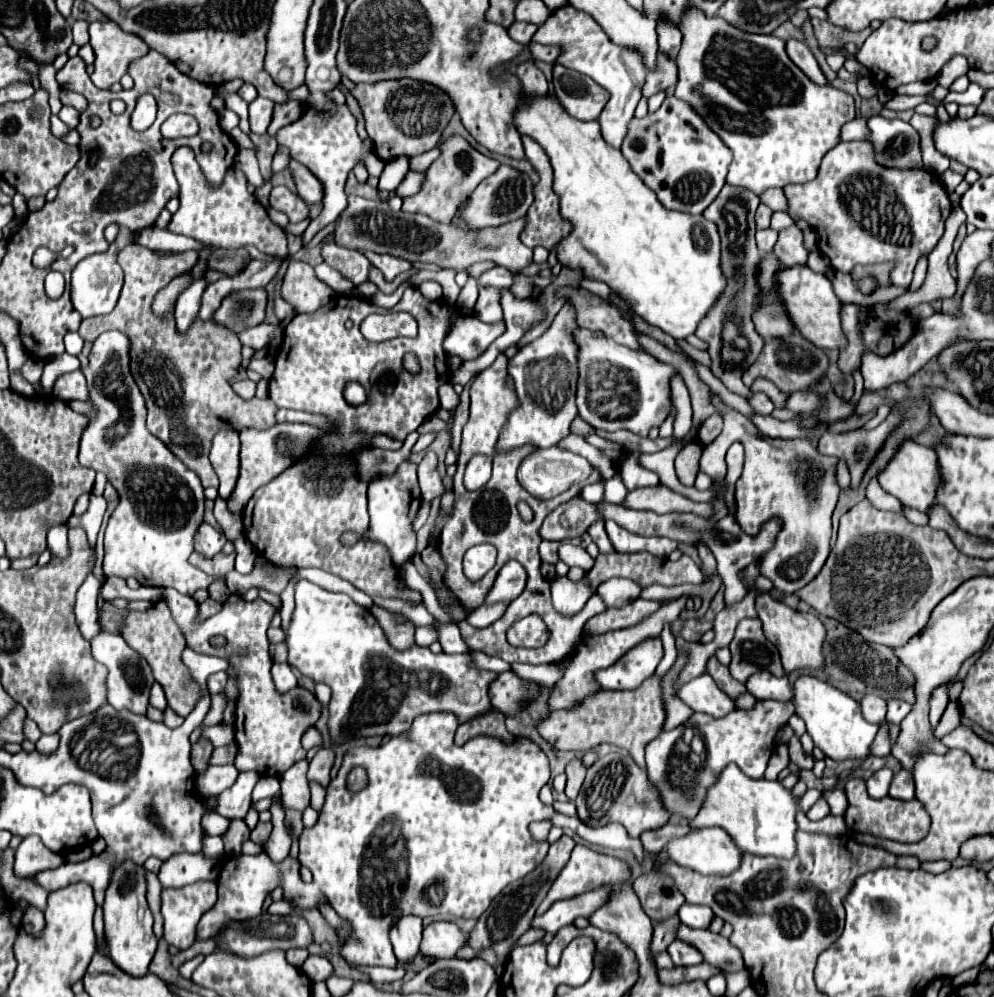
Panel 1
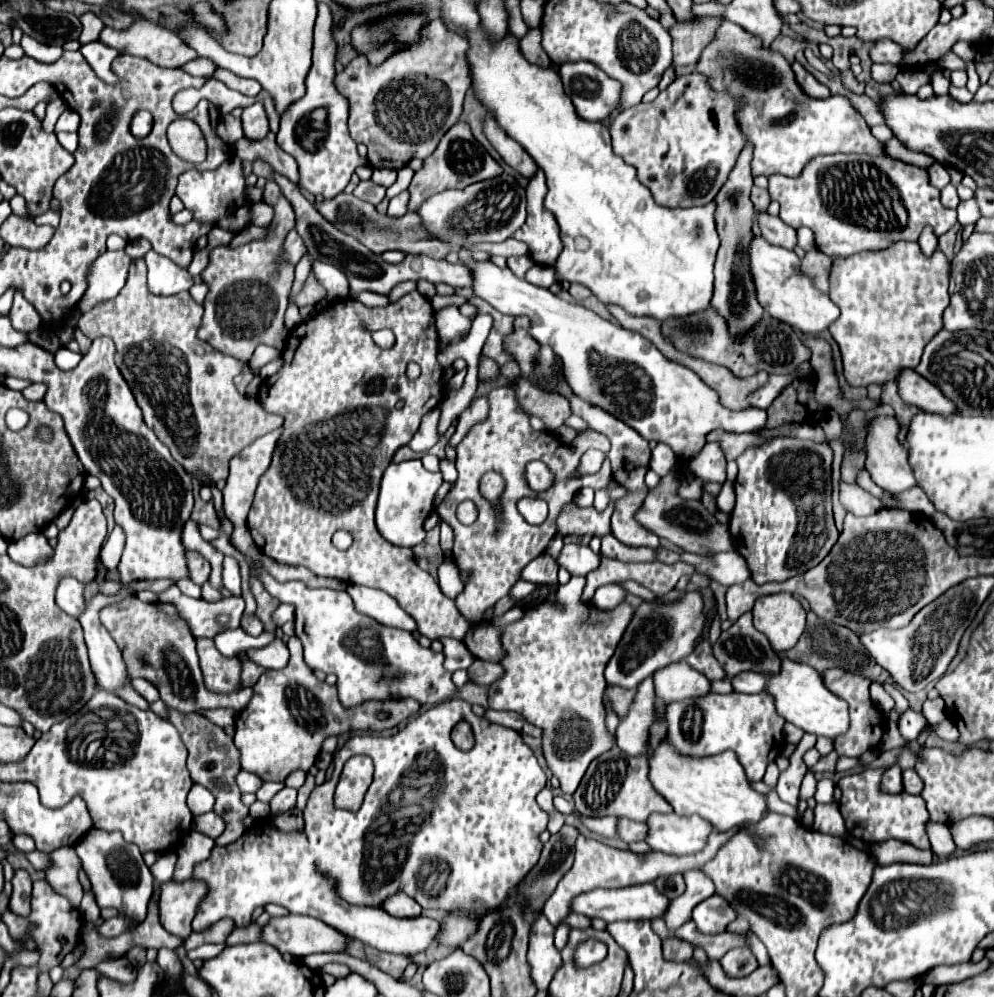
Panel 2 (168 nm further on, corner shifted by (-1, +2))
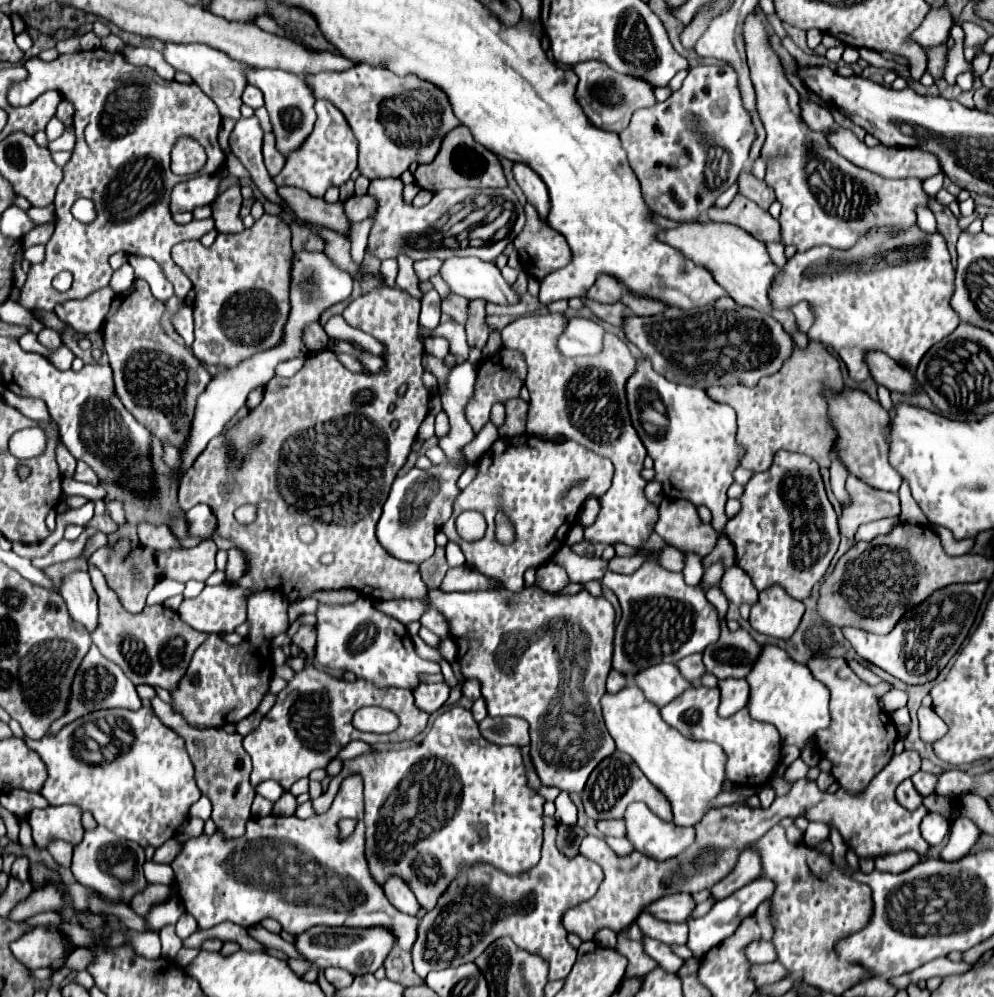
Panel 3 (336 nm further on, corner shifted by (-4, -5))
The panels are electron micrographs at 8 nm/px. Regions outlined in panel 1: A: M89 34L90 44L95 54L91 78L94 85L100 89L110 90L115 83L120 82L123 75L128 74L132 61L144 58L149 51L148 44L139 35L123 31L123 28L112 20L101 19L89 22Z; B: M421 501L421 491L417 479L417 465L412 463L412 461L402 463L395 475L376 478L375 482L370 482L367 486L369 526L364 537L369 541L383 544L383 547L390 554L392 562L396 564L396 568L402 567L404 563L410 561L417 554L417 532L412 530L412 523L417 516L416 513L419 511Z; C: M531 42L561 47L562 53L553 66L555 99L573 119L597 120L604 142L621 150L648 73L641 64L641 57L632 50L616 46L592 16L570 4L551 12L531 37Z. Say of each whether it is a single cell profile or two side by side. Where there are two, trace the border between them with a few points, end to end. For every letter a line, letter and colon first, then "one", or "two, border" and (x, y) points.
A: one
B: one
C: two, border (555, 64), (562, 64), (585, 74), (607, 92), (608, 99), (597, 120)

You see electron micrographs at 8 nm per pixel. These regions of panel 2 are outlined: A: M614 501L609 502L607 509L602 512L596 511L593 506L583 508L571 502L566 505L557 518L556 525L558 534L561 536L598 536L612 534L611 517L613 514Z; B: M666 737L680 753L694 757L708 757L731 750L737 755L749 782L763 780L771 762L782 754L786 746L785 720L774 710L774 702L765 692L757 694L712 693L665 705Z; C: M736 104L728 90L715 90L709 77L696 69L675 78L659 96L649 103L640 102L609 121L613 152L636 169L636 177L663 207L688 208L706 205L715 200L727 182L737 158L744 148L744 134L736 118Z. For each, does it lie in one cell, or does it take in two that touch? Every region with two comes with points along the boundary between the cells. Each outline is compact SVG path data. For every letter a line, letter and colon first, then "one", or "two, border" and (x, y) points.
A: one
B: one
C: one

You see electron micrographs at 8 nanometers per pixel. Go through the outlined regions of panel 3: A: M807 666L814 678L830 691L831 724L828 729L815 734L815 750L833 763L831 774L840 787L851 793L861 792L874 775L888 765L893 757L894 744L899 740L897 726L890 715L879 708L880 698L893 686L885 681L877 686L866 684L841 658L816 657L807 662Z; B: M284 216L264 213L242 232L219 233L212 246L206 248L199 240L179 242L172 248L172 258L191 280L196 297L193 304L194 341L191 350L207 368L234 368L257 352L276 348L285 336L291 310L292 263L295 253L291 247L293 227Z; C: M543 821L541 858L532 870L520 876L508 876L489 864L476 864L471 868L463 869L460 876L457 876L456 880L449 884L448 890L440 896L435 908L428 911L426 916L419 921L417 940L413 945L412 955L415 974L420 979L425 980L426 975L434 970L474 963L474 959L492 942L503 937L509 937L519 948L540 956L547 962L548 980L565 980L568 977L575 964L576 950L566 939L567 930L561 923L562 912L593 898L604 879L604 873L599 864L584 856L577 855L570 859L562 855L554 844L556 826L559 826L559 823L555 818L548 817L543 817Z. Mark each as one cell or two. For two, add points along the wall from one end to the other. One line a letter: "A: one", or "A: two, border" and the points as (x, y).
A: one
B: one
C: one

